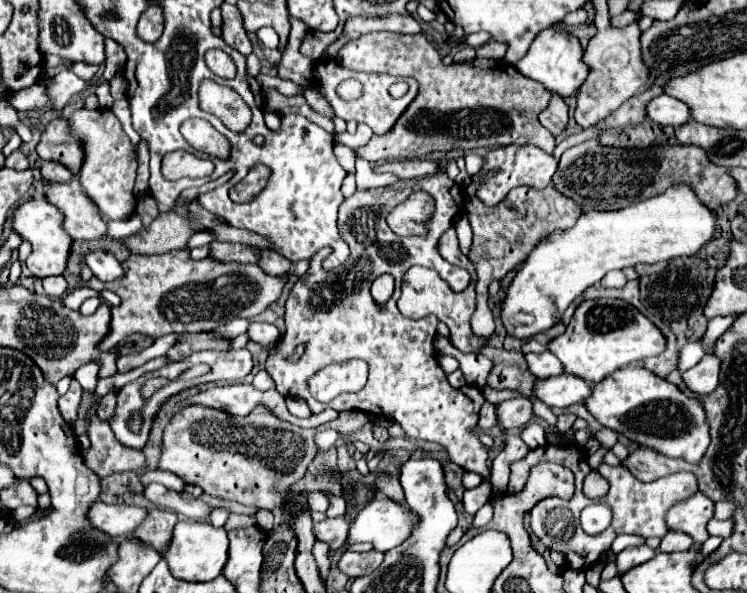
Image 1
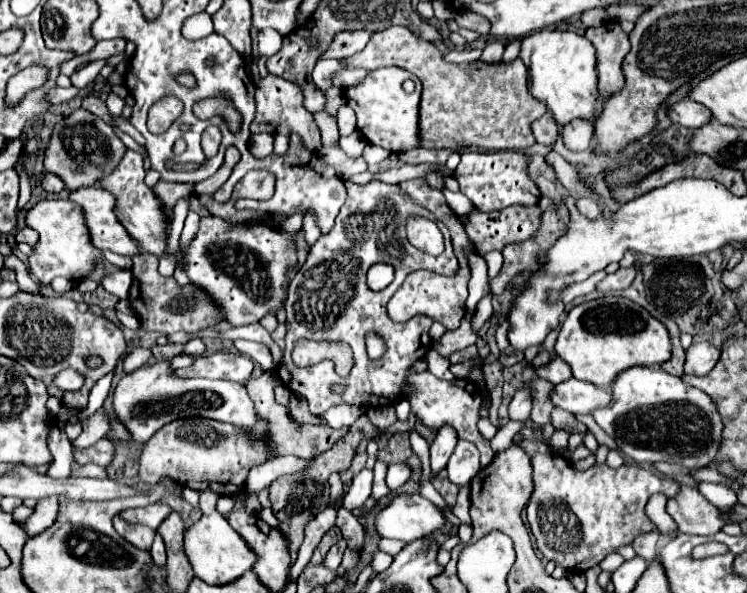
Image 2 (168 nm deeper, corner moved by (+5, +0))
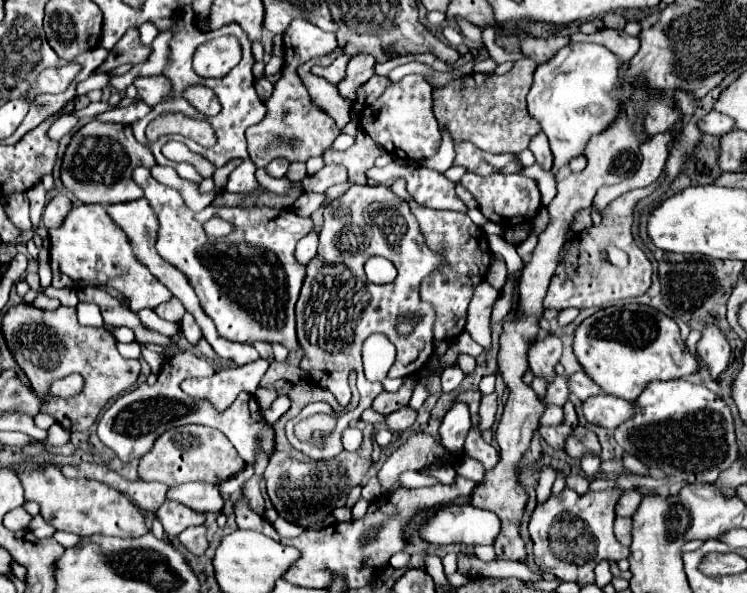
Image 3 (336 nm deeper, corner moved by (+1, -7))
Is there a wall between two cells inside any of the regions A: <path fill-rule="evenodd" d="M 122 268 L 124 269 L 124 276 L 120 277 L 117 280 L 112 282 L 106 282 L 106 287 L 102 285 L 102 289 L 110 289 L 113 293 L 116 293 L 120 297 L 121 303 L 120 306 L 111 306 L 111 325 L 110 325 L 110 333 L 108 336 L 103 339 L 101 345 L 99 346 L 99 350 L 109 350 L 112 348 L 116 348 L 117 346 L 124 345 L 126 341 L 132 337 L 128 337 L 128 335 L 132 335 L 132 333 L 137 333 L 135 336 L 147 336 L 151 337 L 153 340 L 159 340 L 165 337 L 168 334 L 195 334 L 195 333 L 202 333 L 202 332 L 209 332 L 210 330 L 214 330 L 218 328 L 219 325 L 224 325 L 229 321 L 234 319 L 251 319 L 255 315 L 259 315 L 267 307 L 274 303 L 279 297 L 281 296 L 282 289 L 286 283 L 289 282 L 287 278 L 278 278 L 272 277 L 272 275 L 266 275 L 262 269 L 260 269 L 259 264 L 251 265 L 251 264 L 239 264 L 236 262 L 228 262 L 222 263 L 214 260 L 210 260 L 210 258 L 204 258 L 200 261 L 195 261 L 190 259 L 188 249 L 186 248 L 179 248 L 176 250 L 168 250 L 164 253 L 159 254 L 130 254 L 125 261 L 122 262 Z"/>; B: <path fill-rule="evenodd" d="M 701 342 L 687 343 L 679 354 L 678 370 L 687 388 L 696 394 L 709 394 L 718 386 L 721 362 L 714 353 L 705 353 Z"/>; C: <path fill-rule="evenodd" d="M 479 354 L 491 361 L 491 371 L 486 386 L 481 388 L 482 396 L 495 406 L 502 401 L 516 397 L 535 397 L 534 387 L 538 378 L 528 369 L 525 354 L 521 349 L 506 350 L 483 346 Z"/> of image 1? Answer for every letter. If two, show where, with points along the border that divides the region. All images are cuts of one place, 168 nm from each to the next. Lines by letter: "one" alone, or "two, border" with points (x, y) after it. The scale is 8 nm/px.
A: one
B: two, border (705, 353), (695, 364), (680, 373)
C: two, border (486, 385), (498, 389), (516, 390), (523, 395)

